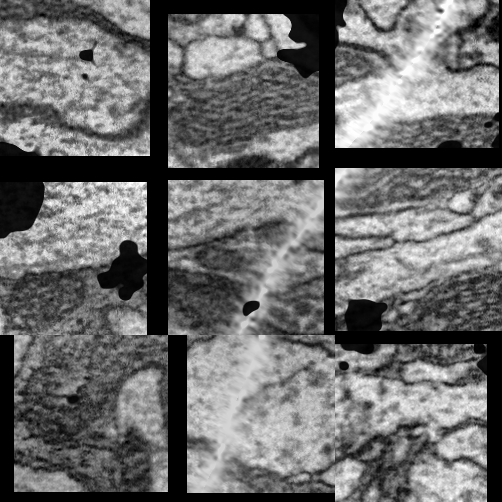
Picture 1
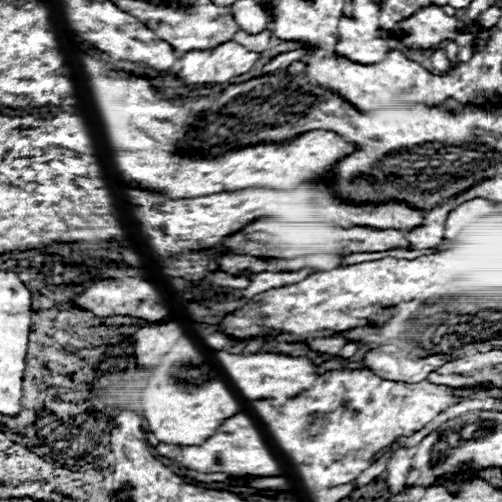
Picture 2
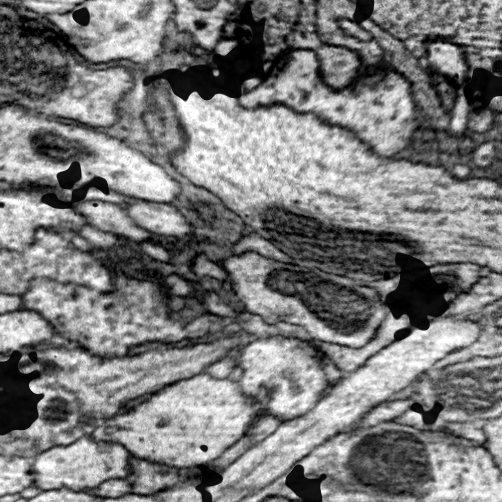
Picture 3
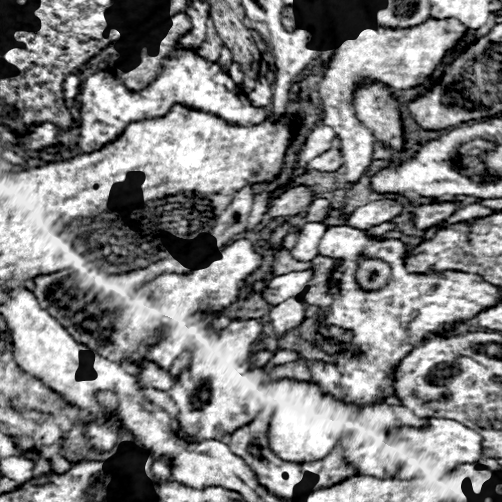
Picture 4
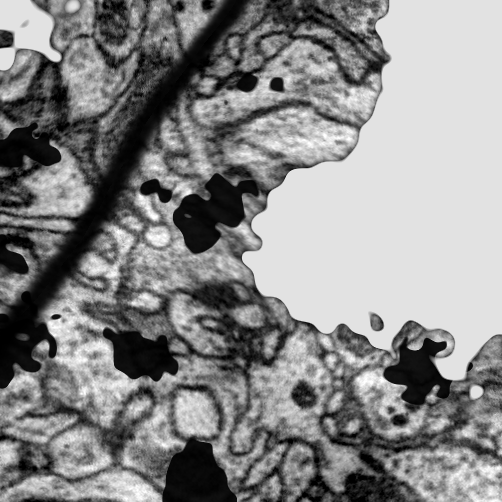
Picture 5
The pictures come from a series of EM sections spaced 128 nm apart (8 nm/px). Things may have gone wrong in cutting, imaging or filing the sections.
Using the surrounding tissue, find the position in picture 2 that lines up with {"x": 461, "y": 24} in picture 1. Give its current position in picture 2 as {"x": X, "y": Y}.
{"x": 461, "y": 35}

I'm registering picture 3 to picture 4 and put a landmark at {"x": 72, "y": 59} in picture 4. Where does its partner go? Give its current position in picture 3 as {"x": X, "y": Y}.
{"x": 428, "y": 61}

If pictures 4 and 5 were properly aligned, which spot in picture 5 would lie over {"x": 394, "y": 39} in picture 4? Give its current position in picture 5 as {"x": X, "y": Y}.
{"x": 126, "y": 49}

